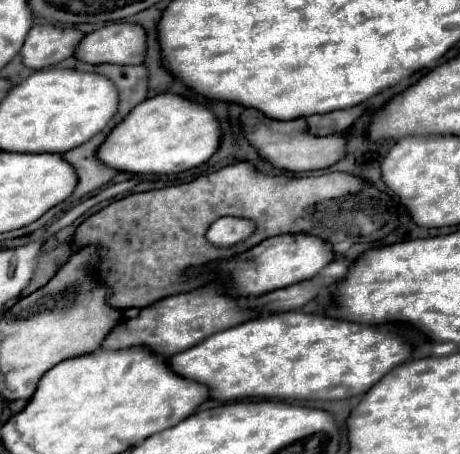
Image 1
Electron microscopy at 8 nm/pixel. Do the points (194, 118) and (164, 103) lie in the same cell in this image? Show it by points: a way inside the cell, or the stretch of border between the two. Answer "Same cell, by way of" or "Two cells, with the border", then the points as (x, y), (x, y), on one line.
Same cell, by way of (185, 109)

